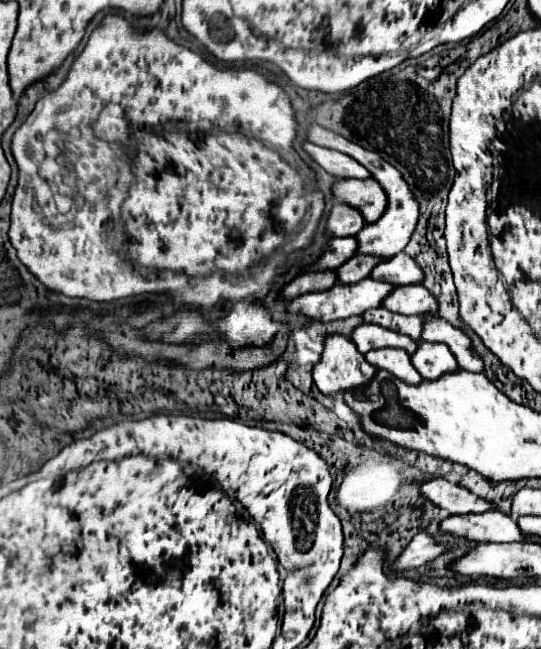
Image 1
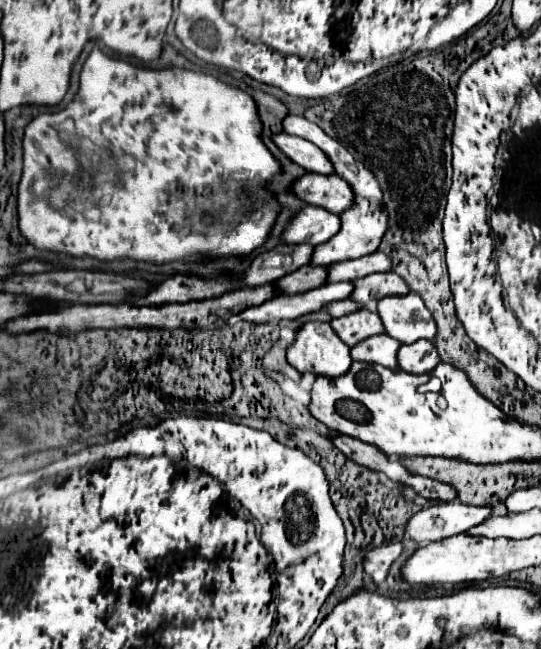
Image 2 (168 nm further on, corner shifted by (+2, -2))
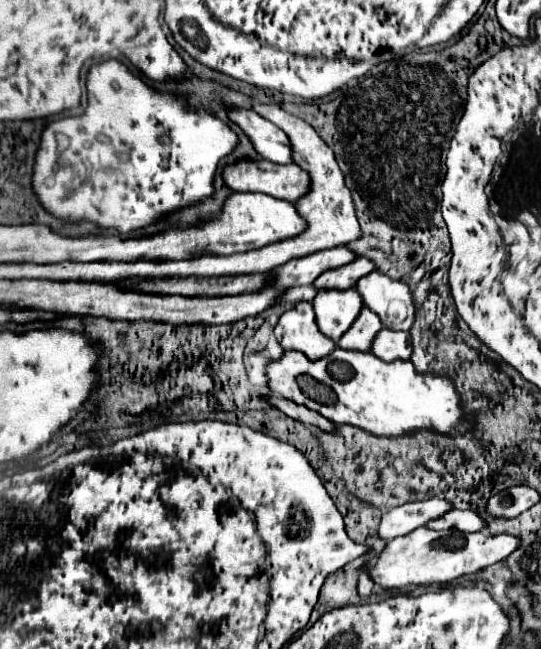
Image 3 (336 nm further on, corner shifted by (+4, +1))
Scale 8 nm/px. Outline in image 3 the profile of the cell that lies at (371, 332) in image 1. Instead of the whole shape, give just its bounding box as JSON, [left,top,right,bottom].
[314,290,362,342]

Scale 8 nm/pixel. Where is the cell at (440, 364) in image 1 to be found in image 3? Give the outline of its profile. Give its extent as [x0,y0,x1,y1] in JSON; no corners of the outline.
[372,328,412,362]

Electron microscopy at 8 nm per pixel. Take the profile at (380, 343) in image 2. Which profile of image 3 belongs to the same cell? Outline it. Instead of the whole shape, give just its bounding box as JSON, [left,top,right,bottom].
[338,308,384,352]

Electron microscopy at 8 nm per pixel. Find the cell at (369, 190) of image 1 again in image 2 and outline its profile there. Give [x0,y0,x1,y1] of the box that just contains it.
[292,173,352,213]

